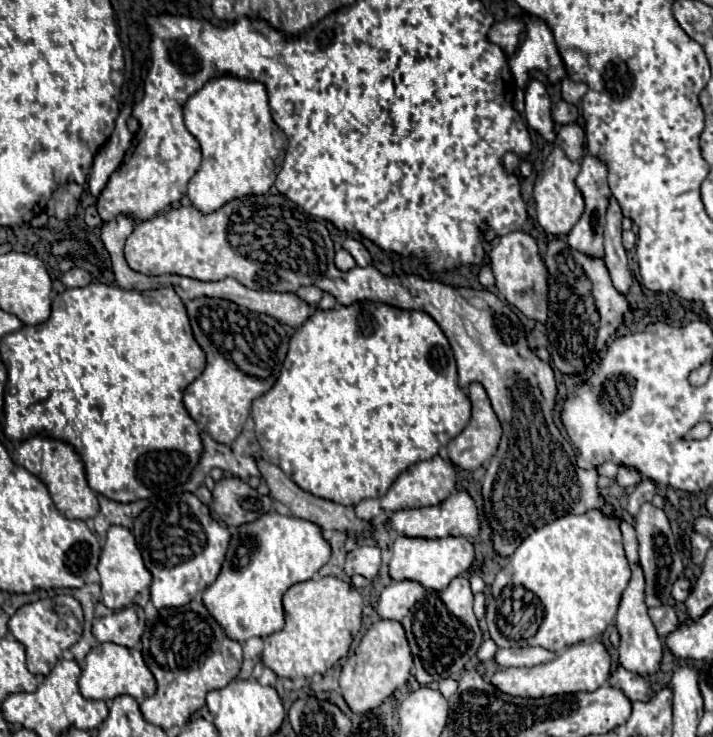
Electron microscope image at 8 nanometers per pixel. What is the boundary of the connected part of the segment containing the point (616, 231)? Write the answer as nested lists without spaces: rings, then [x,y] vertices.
[[[610,198],[604,228],[604,262],[612,276],[614,288],[618,292],[628,292],[632,284],[632,274],[628,270],[628,258],[624,246],[620,244],[620,236],[622,236],[622,210],[618,202]]]

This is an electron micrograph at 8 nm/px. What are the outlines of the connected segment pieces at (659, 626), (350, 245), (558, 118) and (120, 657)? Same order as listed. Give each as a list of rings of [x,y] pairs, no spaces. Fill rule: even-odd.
[[[656,606],[656,608],[648,608],[648,614],[654,622],[654,628],[658,632],[658,636],[666,636],[668,632],[672,632],[672,628],[678,626],[678,616],[674,612],[672,606]]]
[[[348,237],[343,243],[343,248],[350,252],[358,266],[366,267],[373,263],[373,260],[371,259],[367,249],[362,243],[355,240],[354,238]]]
[[[560,100],[552,110],[552,118],[554,118],[556,124],[572,124],[578,118],[578,110],[576,110],[574,104],[568,104],[568,102]]]
[[[98,644],[86,654],[86,664],[82,668],[80,680],[80,694],[90,700],[110,700],[122,694],[128,694],[136,698],[138,702],[144,702],[148,696],[156,692],[156,680],[148,666],[142,660],[142,654],[138,648],[124,648],[120,644]]]

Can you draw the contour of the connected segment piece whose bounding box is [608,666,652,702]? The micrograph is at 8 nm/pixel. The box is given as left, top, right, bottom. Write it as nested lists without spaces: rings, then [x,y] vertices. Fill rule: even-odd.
[[[616,666],[616,670],[610,672],[608,682],[610,682],[610,686],[622,690],[632,702],[634,700],[648,700],[652,696],[650,684],[642,676],[634,674],[634,672],[628,672],[622,666]]]

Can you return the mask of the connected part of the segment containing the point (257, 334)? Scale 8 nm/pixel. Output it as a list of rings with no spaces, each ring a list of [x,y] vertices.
[[[222,298],[188,300],[186,310],[194,338],[206,354],[206,368],[184,390],[184,406],[216,442],[230,444],[240,434],[252,400],[268,392],[280,376],[288,334],[272,316],[250,312]]]

